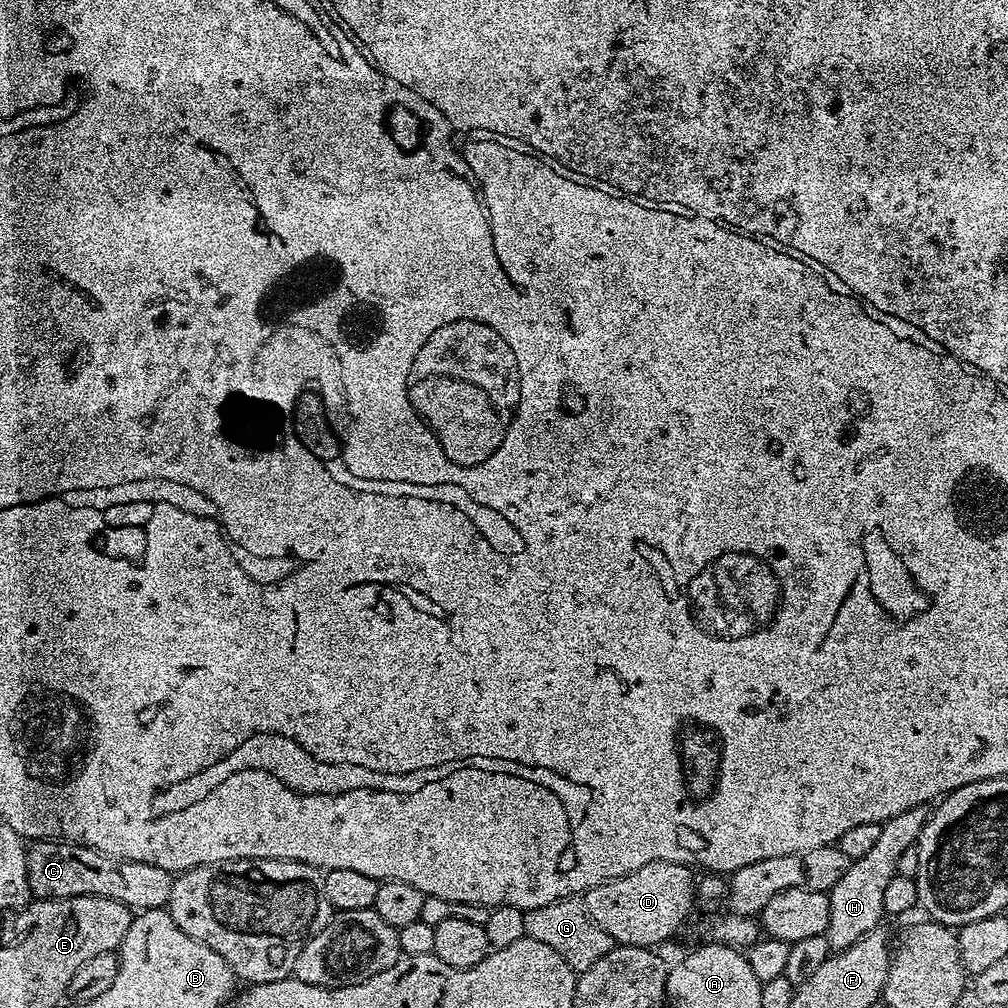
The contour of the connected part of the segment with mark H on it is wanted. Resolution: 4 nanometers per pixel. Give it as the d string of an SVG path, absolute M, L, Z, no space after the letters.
M914 806L910 810L902 810L902 814L894 814L894 818L885 820L880 825L880 833L874 847L862 854L862 858L849 863L846 874L828 893L830 902L830 922L828 923L828 947L832 950L854 946L866 934L877 931L881 927L880 919L886 913L882 906L882 890L890 883L890 878L898 874L896 868L904 855L913 851L916 839L922 834L922 826L926 826L929 809L925 806Z

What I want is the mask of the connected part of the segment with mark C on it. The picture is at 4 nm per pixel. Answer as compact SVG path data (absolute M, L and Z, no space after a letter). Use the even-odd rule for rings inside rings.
M33 840L27 845L26 851L28 885L33 897L40 900L101 896L122 902L140 912L149 912L155 908L167 909L174 876L162 870L162 866L119 860L81 844L69 844L67 840Z

